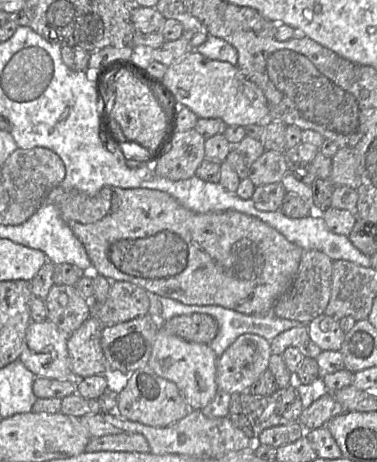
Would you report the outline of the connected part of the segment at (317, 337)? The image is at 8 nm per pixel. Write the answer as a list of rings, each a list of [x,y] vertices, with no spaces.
[[[324,314],[306,324],[310,339],[322,350],[339,351],[345,338],[338,320]]]

